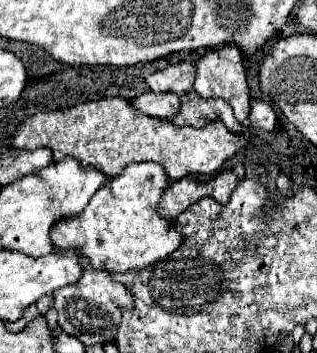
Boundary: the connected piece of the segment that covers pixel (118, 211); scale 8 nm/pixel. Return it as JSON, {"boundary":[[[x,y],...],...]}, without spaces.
{"boundary":[[[128,163],[120,175],[110,177],[106,185],[94,193],[84,211],[54,223],[50,239],[56,253],[78,249],[80,255],[88,257],[94,269],[106,269],[110,273],[144,269],[150,263],[164,259],[182,243],[182,235],[174,229],[174,223],[156,213],[166,183],[168,177],[160,165]]]}

